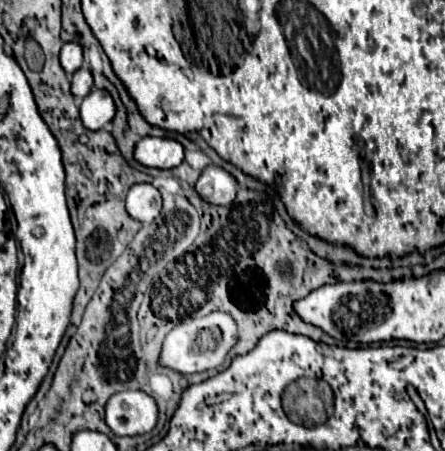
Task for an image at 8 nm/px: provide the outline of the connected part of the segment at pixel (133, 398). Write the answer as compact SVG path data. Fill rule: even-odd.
M121 391L105 403L105 423L119 435L143 435L157 423L157 405L143 391Z

